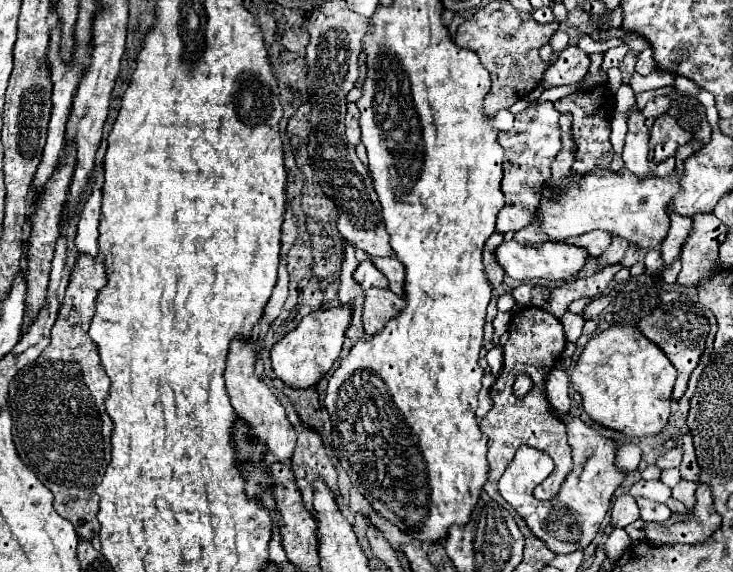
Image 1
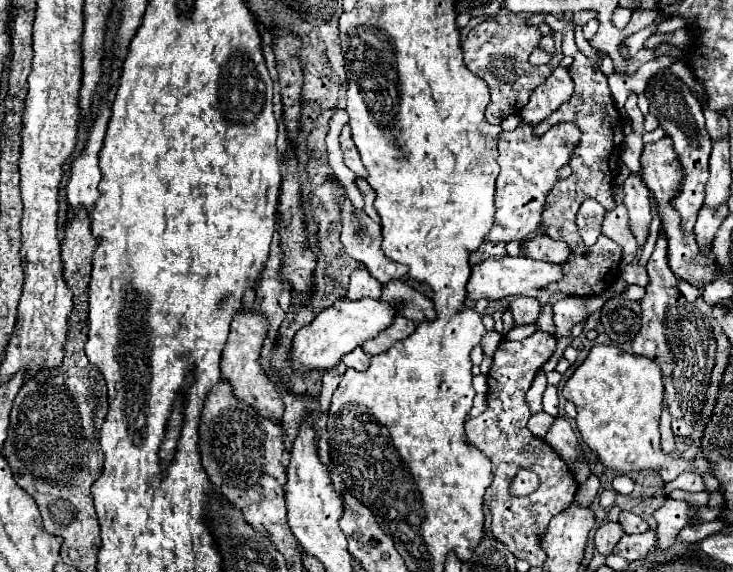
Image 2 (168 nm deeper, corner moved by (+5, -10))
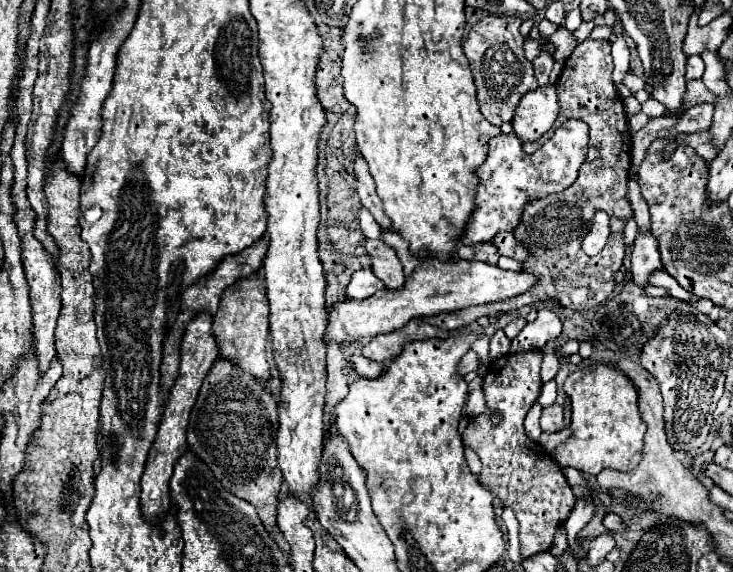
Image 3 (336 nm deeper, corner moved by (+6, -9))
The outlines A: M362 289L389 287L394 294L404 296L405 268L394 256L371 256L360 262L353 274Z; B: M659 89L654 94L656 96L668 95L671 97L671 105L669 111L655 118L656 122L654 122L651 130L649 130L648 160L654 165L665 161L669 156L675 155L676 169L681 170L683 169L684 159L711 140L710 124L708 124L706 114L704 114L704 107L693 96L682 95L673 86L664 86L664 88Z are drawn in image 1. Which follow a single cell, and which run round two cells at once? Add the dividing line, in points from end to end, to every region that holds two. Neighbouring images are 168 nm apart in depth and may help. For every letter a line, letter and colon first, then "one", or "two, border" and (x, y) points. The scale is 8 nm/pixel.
A: two, border (369, 258), (371, 263), (387, 280), (389, 286)
B: two, border (668, 112), (692, 135), (689, 141), (676, 149), (675, 154)

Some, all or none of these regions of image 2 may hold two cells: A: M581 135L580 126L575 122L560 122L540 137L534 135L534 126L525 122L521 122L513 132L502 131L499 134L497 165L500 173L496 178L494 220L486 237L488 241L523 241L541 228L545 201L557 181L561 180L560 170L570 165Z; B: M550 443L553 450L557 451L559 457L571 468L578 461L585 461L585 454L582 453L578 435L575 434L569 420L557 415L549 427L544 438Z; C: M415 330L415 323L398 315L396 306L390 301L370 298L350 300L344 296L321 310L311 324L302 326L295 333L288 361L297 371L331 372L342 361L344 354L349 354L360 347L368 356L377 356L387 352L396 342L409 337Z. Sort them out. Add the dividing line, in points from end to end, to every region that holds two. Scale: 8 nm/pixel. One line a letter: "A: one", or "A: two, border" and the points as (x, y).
A: one
B: one
C: two, border (398, 315), (390, 325), (374, 337), (366, 340), (360, 347)

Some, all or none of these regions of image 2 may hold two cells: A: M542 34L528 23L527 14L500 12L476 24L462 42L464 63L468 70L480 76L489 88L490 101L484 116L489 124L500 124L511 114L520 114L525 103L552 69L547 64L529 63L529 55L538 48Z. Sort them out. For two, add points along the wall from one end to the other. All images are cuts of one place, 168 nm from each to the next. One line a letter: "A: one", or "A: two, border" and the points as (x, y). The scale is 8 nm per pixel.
A: one

